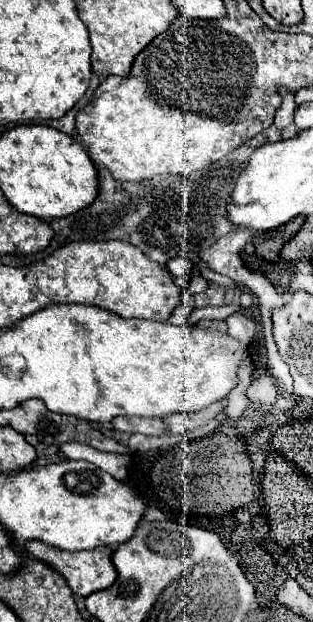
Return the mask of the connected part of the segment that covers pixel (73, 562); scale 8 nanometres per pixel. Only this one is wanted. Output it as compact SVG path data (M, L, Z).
M26 541L24 549L28 555L36 557L38 561L44 561L54 571L58 571L66 579L66 583L74 591L74 595L86 597L100 589L108 589L114 583L114 579L118 577L118 573L114 571L114 563L112 563L112 547L96 547L96 549L86 549L86 551L62 551L58 547L46 545L42 541Z

